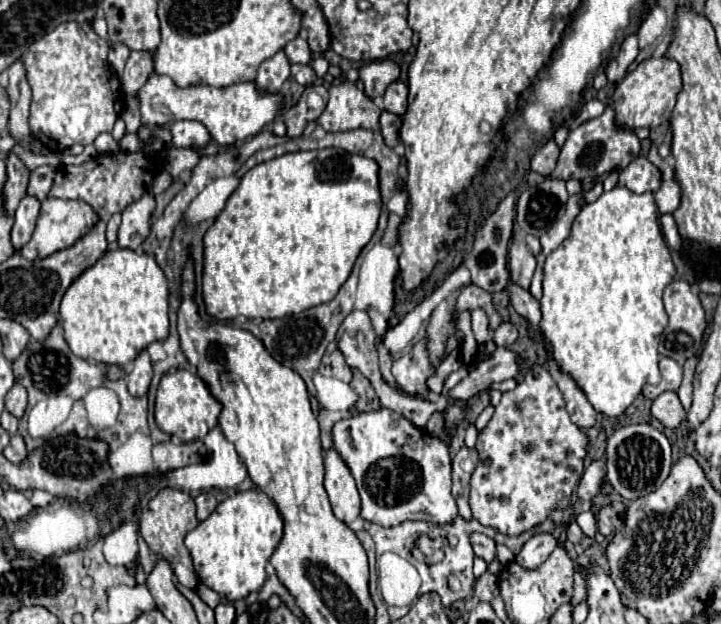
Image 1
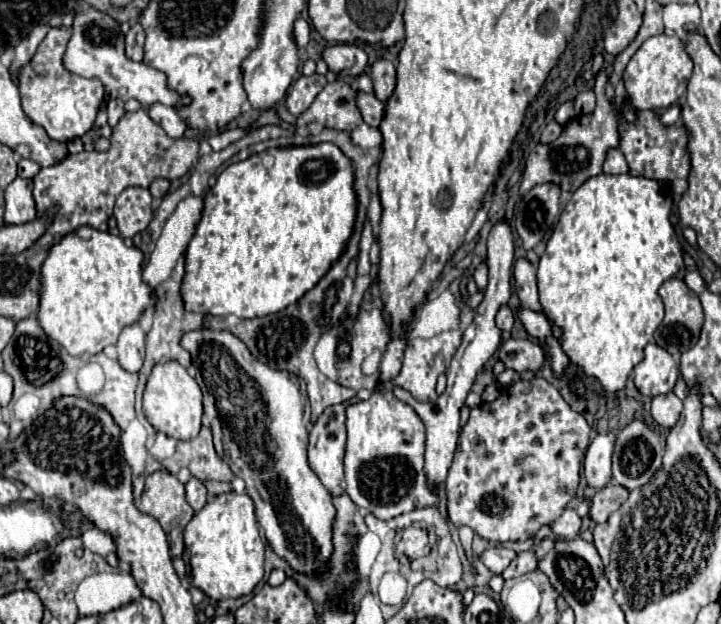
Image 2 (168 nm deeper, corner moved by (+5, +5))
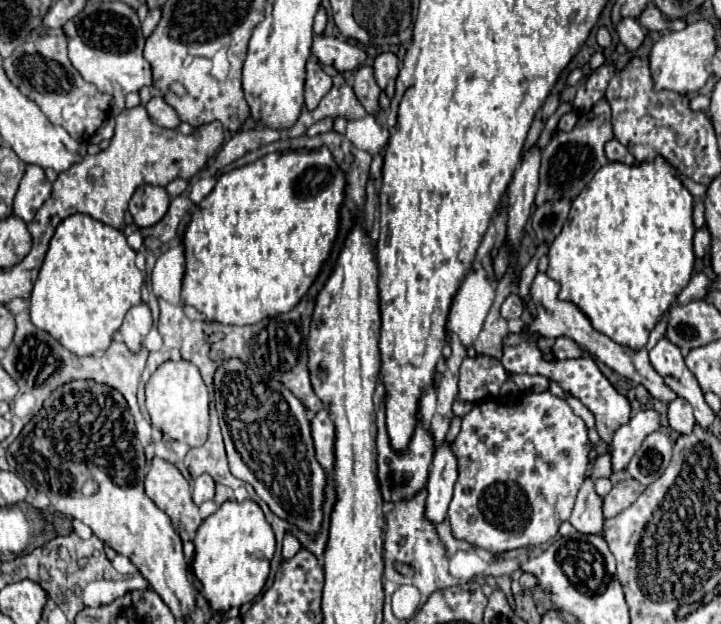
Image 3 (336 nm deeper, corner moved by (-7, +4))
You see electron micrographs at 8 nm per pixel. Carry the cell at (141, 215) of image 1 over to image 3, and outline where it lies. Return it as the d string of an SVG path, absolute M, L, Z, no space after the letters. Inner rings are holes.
M142 185L130 199L130 213L138 227L152 227L168 211L170 195L164 187Z

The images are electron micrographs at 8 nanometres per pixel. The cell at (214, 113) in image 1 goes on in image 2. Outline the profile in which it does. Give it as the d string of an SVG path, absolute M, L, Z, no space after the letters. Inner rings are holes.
M94 8L78 10L76 18L72 22L72 28L74 28L74 32L72 32L72 38L68 42L64 66L70 72L80 74L84 78L98 76L104 84L108 98L120 98L124 102L128 98L134 98L144 108L150 108L156 102L164 102L166 106L174 106L174 108L188 106L192 102L192 98L188 94L182 96L180 92L170 90L166 86L166 74L164 72L150 68L144 62L132 62L130 58L126 58L126 54L124 54L124 34L120 32L120 24L112 16L108 16L100 10L94 10Z

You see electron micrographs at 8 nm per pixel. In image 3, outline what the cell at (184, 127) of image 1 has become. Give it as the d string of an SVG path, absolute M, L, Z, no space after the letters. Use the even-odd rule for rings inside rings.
M154 95L148 103L146 103L146 111L150 115L150 119L160 125L160 127L168 127L168 129L176 129L180 125L180 119L176 115L176 111L172 111L172 107L168 107L168 103L164 103L164 99L160 95Z

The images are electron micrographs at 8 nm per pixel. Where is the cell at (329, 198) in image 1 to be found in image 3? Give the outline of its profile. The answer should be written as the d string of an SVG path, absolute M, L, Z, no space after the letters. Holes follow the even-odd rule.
M320 147L318 151L306 153L306 151L288 151L288 153L270 153L250 165L238 167L230 173L222 173L216 179L216 185L208 197L204 197L198 205L194 205L190 213L190 223L184 229L182 245L184 245L184 259L186 259L186 271L182 279L182 303L196 307L200 313L206 315L208 321L216 321L222 325L252 325L260 319L290 311L302 295L310 289L316 275L322 269L322 263L328 259L332 243L338 233L338 209L344 201L344 175L340 175L340 169L336 167L336 161L332 159L332 153L326 147Z

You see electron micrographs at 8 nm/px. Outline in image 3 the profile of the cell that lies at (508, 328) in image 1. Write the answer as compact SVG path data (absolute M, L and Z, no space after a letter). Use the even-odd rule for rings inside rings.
M510 293L510 295L506 297L506 301L502 303L502 317L504 317L504 319L520 319L522 311L524 311L522 299L520 299L516 293Z

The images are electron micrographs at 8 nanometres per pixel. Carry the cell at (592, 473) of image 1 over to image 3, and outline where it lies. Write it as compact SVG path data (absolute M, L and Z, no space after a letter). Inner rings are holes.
M644 409L632 415L632 419L620 427L612 439L612 469L622 471L632 455L638 451L646 435L660 431L660 413L654 409Z

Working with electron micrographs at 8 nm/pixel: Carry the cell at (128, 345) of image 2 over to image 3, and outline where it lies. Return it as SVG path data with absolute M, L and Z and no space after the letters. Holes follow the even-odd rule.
M138 303L134 307L128 309L124 323L120 327L120 333L124 337L124 343L132 349L138 351L144 335L148 335L148 331L152 329L152 315L150 315L150 307L146 303Z

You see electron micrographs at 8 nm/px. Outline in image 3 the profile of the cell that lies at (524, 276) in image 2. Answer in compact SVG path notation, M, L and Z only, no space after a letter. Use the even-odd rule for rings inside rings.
M538 273L532 281L532 287L530 287L530 295L532 295L532 301L536 305L536 319L532 321L530 325L530 331L538 331L540 335L544 335L546 339L556 339L560 335L568 335L572 339L576 339L576 343L580 343L580 347L584 347L590 355L594 355L596 359L600 359L602 363L606 363L608 367L612 367L616 373L620 373L622 377L628 377L630 381L634 383L642 383L648 393L654 397L654 399L660 399L664 403L670 403L672 399L676 399L678 395L664 383L664 379L654 371L652 363L648 361L648 349L642 347L642 349L630 349L630 347L624 347L624 345L618 345L614 343L612 339L608 339L604 333L596 331L590 323L590 319L570 301L560 301L558 299L558 291L560 291L560 283L556 283L554 279L550 279L546 273Z

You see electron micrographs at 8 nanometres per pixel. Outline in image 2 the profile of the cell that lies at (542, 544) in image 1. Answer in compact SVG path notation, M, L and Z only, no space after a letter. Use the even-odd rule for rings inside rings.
M534 550L518 552L516 558L510 562L510 566L502 572L502 578L508 580L508 578L522 576L522 574L526 574L526 572L532 572L536 566L538 566L538 558L536 558L536 552L534 552Z

